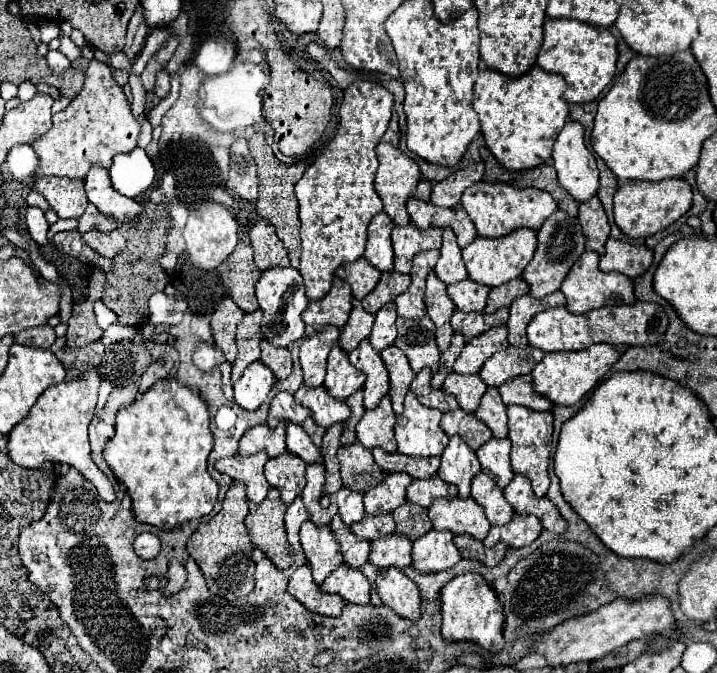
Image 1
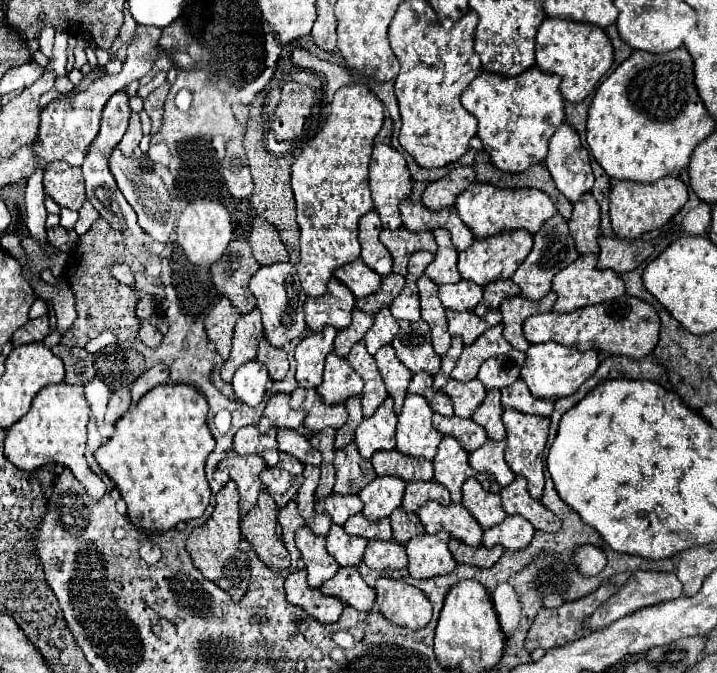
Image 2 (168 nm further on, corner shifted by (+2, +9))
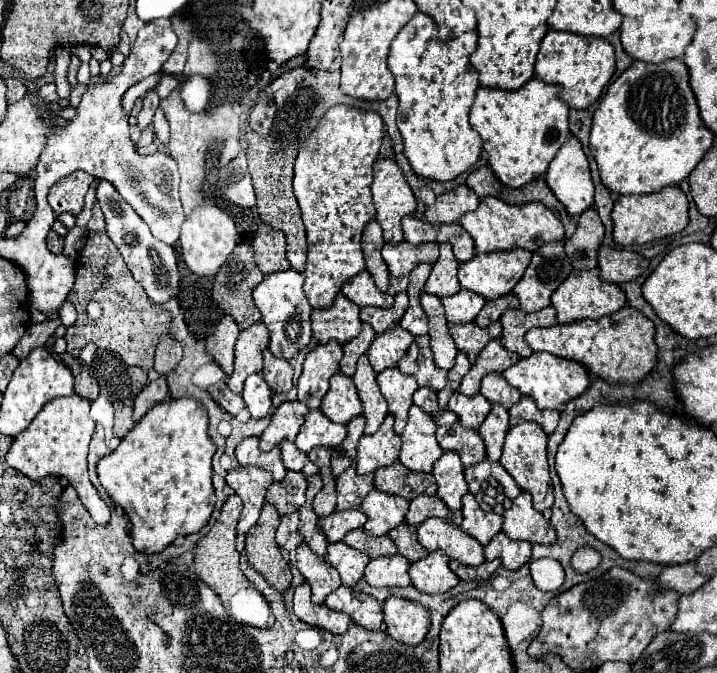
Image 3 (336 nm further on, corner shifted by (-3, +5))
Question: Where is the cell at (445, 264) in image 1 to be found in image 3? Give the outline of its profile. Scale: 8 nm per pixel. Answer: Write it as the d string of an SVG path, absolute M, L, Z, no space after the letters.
M439 244L441 248L441 256L439 260L433 264L433 272L429 276L429 280L425 282L425 290L445 298L445 296L453 296L459 292L459 280L457 280L457 268L459 262L453 256L453 250L449 244Z

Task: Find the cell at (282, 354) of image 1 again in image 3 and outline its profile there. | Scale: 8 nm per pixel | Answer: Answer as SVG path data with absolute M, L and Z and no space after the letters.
M263 350L263 378L271 386L273 392L289 392L293 386L293 366L287 360L281 360L271 354L271 350Z

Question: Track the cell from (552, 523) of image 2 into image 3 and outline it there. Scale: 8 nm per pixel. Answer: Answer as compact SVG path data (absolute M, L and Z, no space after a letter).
M521 492L509 510L503 514L503 532L513 540L527 540L531 544L553 544L555 528L551 522L533 508L531 494Z

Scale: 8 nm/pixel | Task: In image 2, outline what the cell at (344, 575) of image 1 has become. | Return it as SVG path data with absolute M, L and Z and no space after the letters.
M354 566L340 568L334 578L330 578L328 582L322 584L320 592L326 596L336 596L338 600L356 608L358 612L370 612L374 608L374 600L376 600L374 588L370 588L362 580L362 576L358 574L358 568L354 568Z

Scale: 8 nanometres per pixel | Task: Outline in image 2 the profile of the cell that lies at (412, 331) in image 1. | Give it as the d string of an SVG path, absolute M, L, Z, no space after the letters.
M424 320L418 322L400 322L400 332L392 340L392 348L396 350L398 360L408 366L414 374L428 372L436 374L440 370L440 356L434 354L430 342L430 328Z

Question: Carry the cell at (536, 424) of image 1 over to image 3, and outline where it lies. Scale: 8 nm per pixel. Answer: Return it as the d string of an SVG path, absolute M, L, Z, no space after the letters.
M521 422L509 428L503 454L499 460L505 470L515 478L521 490L529 492L533 496L533 508L539 512L545 512L553 506L553 486L549 478L549 466L547 466L547 434L543 428L535 422Z

